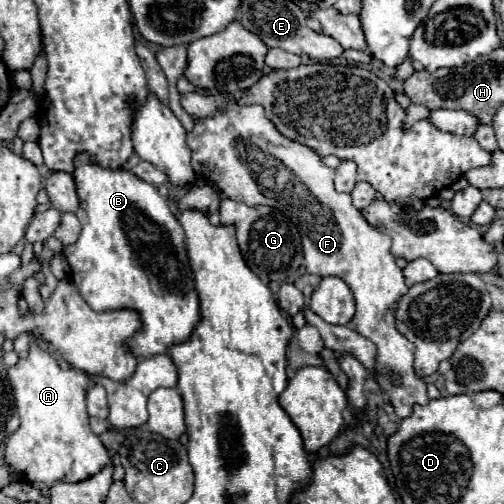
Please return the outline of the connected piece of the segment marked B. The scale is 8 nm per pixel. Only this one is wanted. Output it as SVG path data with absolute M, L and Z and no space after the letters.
M88 155L76 157L74 179L80 197L76 217L82 223L82 233L80 239L74 245L64 247L62 253L70 265L70 279L78 287L82 299L96 311L132 309L140 315L140 329L126 341L128 351L138 359L166 353L172 345L188 341L192 329L200 323L200 299L184 245L184 229L172 213L168 199L162 197L154 185L126 171L126 167L104 169L94 165Z

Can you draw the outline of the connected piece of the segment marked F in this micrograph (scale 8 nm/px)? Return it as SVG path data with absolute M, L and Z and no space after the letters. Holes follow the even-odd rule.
M230 105L222 107L214 117L206 117L194 123L194 131L188 133L188 147L192 149L192 167L196 175L200 175L204 181L216 185L222 195L226 195L232 201L240 201L246 205L270 205L286 213L286 217L298 227L302 237L302 249L304 249L304 267L308 273L318 277L340 277L348 283L348 287L354 293L356 299L356 315L352 319L354 329L368 337L378 347L378 383L384 393L390 395L390 401L396 409L396 415L400 419L408 417L412 413L414 403L428 403L426 383L424 379L416 377L412 369L412 351L414 345L398 333L394 315L398 299L408 291L404 283L404 275L396 265L396 259L390 255L390 237L386 233L376 231L372 225L368 225L360 213L350 201L348 193L338 193L334 189L334 169L324 167L320 163L320 157L308 149L306 145L300 145L296 141L286 139L276 131L276 127L264 117L264 109L260 105ZM388 373L396 373L402 381L402 385L392 385L388 379Z

